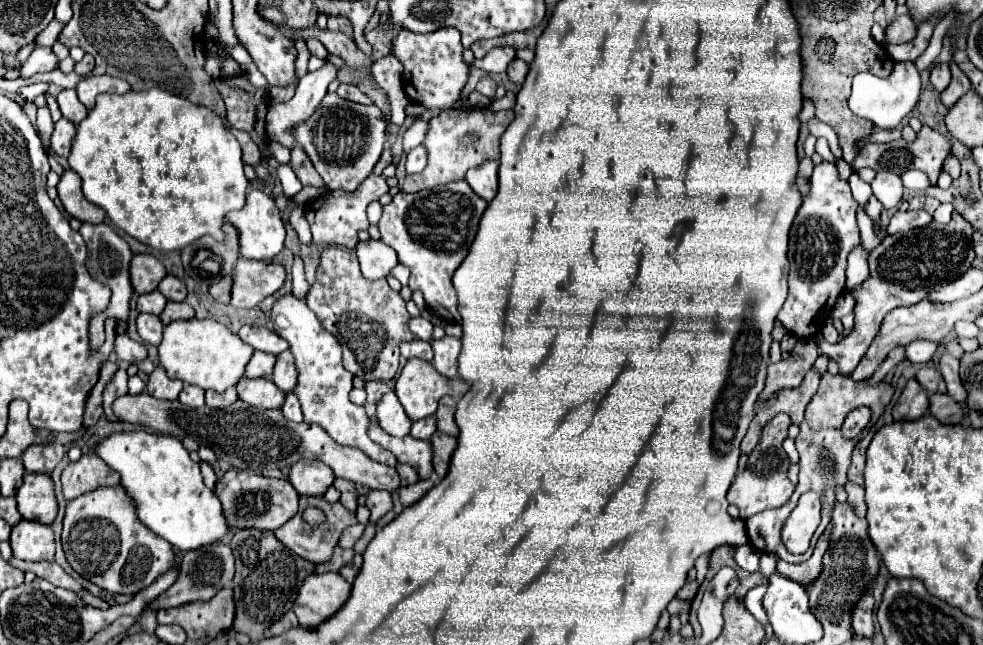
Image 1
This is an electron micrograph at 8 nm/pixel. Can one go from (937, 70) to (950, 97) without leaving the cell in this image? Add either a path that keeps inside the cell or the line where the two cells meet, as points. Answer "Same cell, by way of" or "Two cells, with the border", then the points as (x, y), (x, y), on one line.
Two cells, with the border (941, 92), (944, 92), (944, 89), (948, 87), (951, 81), (951, 69), (949, 68), (949, 65)

